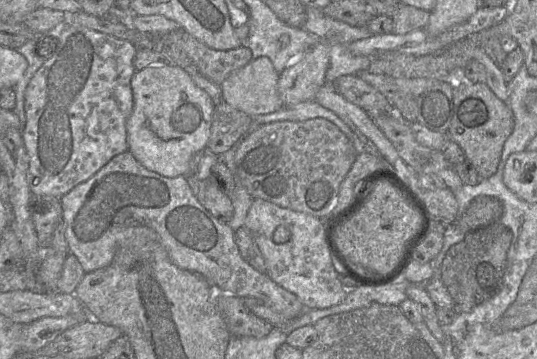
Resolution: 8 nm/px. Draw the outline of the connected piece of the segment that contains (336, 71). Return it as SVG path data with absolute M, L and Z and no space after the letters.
M339 42L330 43L330 63L325 76L325 83L334 81L343 75L355 75L369 70L372 57L353 54L348 45Z

